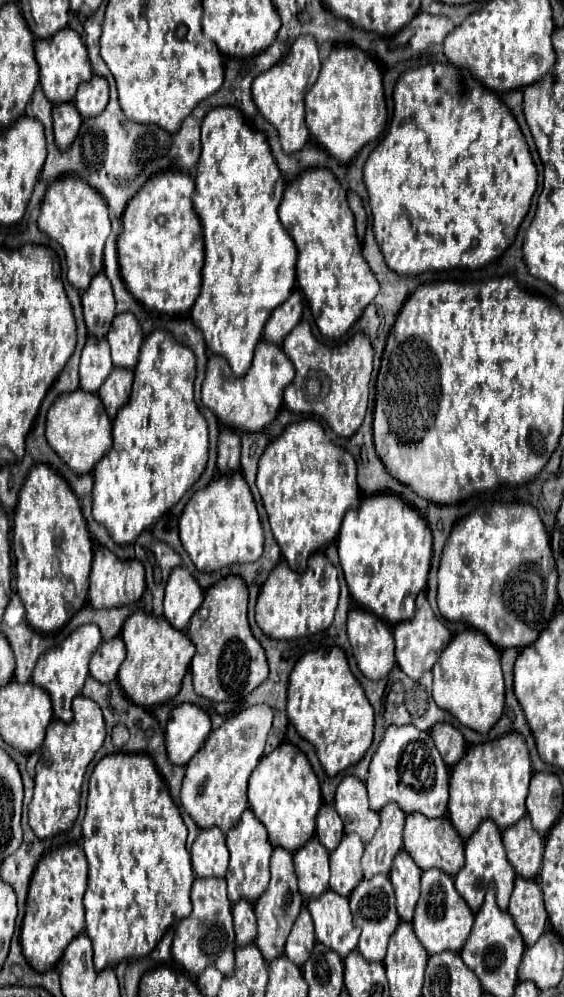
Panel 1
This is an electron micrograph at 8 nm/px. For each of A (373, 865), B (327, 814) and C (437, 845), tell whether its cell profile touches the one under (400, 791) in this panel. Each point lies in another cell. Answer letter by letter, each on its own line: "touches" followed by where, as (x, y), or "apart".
A: touches (397, 804)
B: apart
C: touches (425, 815)

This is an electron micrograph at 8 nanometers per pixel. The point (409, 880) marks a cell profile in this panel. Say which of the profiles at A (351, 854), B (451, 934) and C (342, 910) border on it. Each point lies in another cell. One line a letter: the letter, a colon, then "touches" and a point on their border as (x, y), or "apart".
A: apart
B: touches (418, 898)
C: apart

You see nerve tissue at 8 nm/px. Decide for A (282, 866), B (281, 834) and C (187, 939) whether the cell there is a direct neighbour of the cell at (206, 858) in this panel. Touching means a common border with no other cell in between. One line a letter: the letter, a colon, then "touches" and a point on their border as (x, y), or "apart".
A: apart
B: apart
C: touches (210, 877)

